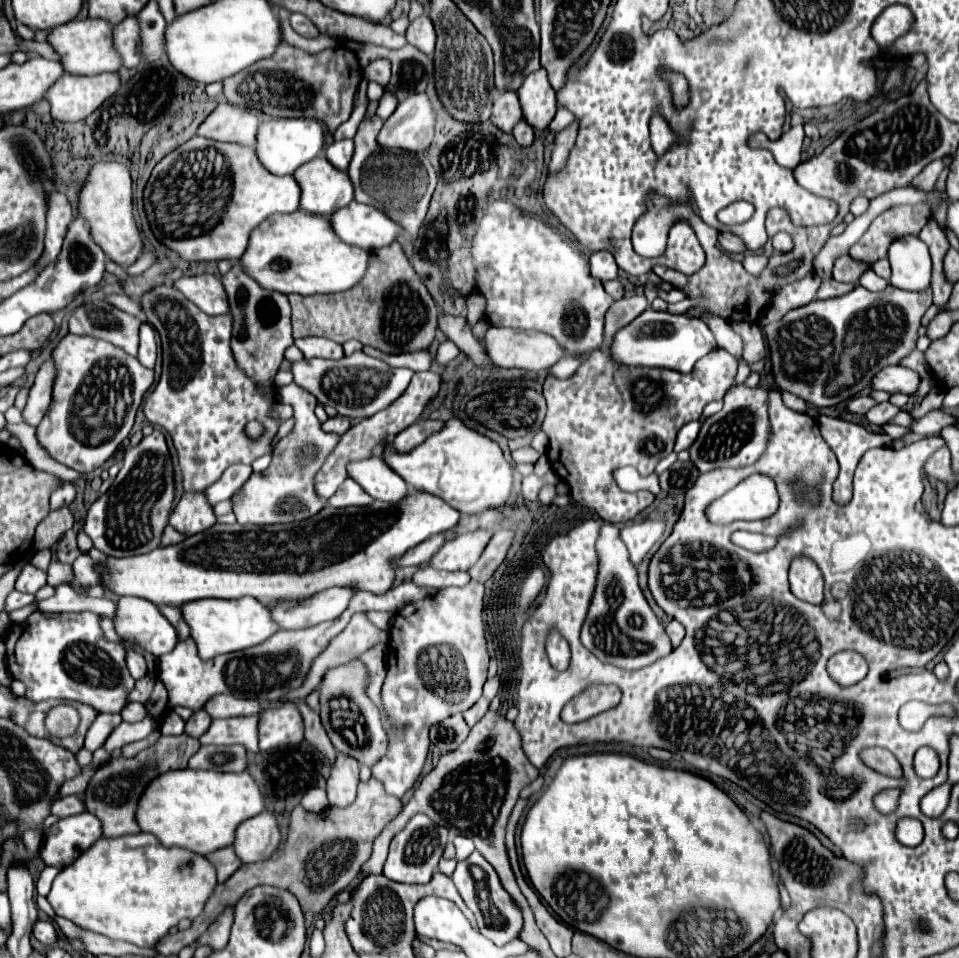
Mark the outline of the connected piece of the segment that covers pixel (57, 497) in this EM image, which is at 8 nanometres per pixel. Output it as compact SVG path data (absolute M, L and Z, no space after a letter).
M59 478L59 482L61 482L61 486L55 488L53 494L51 494L51 508L53 510L59 508L59 506L69 506L73 502L73 498L75 498L73 484L67 482L67 480L61 480L61 478Z

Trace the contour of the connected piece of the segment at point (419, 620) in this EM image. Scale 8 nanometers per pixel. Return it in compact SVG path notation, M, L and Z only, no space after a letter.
M469 582L463 588L441 588L435 596L419 600L415 604L407 604L397 610L391 624L389 638L389 654L387 654L387 678L383 684L383 704L391 716L391 724L395 726L395 736L389 738L389 752L379 764L371 768L373 778L379 780L389 796L401 798L419 778L423 762L429 752L427 732L429 726L437 720L445 720L457 712L469 710L481 696L481 688L487 680L487 642L485 642L485 624L481 618L483 610L483 584Z

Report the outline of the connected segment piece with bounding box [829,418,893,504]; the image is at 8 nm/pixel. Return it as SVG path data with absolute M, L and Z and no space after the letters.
M835 418L835 444L829 444L837 454L841 472L835 482L835 502L847 504L851 500L851 482L859 458L871 448L890 447L893 440L883 432L869 432L861 424Z

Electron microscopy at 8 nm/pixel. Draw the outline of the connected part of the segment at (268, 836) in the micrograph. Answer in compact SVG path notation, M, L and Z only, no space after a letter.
M261 812L259 816L239 824L235 832L233 848L237 856L245 864L249 864L249 862L267 860L281 846L281 842L283 842L283 836L275 814Z

